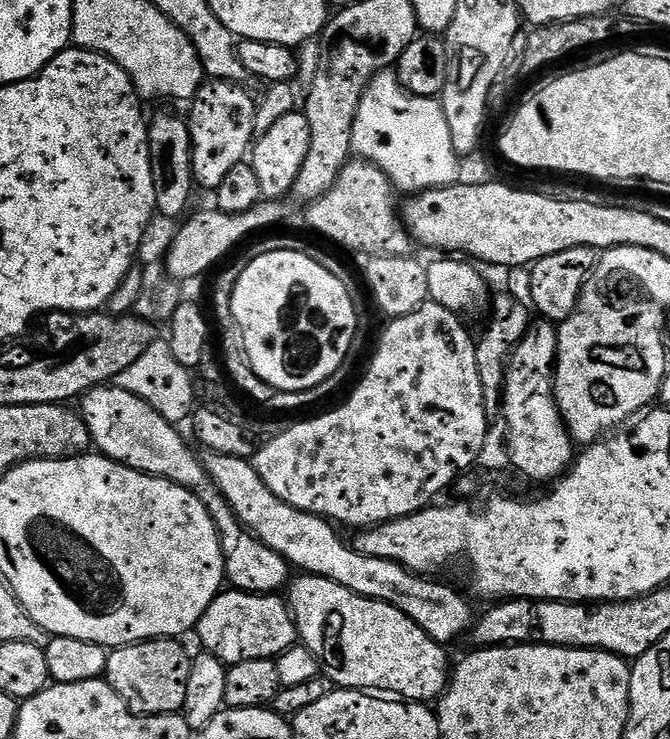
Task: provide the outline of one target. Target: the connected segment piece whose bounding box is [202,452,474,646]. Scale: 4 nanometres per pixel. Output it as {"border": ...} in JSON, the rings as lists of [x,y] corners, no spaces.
{"border":[[[208,452],[203,457],[202,463],[209,478],[212,479],[212,484],[223,494],[224,501],[228,503],[230,510],[236,515],[236,521],[245,530],[251,532],[256,539],[261,540],[266,546],[270,546],[270,550],[274,550],[293,569],[300,568],[296,570],[310,576],[330,578],[330,582],[338,582],[338,586],[346,586],[346,590],[350,590],[354,594],[378,602],[386,602],[390,606],[402,610],[402,614],[406,614],[406,618],[413,620],[419,628],[426,630],[426,634],[430,634],[430,638],[434,638],[445,646],[451,645],[450,642],[455,636],[462,635],[464,631],[465,635],[473,627],[474,615],[472,616],[471,606],[450,585],[439,584],[436,581],[439,579],[414,573],[409,568],[402,567],[398,562],[390,562],[386,558],[363,556],[362,553],[356,551],[355,547],[350,546],[349,541],[347,544],[336,533],[339,531],[323,516],[303,512],[286,502],[282,502],[282,498],[278,498],[278,494],[274,494],[270,490],[270,486],[266,486],[266,482],[262,482],[262,478],[258,478],[258,470],[254,470],[251,459]]]}

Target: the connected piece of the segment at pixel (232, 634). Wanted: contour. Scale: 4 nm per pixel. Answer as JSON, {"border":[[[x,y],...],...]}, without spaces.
{"border":[[[239,590],[221,591],[214,602],[210,602],[206,614],[202,614],[196,623],[194,636],[200,639],[199,647],[203,651],[218,658],[225,666],[250,662],[250,658],[273,659],[298,640],[292,609],[279,595]]]}

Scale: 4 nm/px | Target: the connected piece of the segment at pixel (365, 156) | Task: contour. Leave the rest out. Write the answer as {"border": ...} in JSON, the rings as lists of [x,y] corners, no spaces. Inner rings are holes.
{"border":[[[392,70],[378,72],[364,91],[358,114],[354,118],[352,150],[359,159],[367,160],[375,168],[382,170],[392,187],[404,194],[445,188],[461,179],[462,160],[454,150],[454,141],[450,139],[450,126],[446,126],[446,114],[439,99],[431,96],[412,96],[401,86],[395,71]]]}

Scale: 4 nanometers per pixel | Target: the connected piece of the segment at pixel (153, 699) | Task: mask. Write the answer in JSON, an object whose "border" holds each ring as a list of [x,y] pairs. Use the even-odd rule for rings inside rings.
{"border":[[[176,638],[163,640],[141,640],[139,644],[126,644],[108,653],[106,679],[111,688],[126,702],[130,711],[140,716],[166,716],[181,711],[186,702],[186,686],[190,682],[192,660],[186,649]]]}

